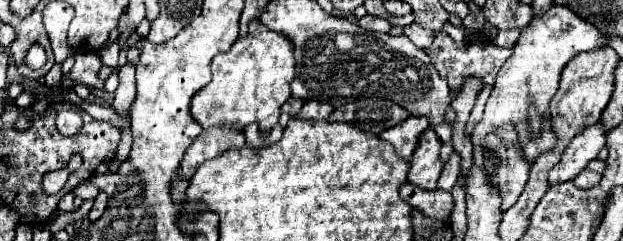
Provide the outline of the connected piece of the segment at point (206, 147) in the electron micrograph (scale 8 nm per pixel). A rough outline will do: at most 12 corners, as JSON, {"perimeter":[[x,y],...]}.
{"perimeter":[[202,131],[178,169],[188,181],[204,161],[242,149],[242,131]]}

